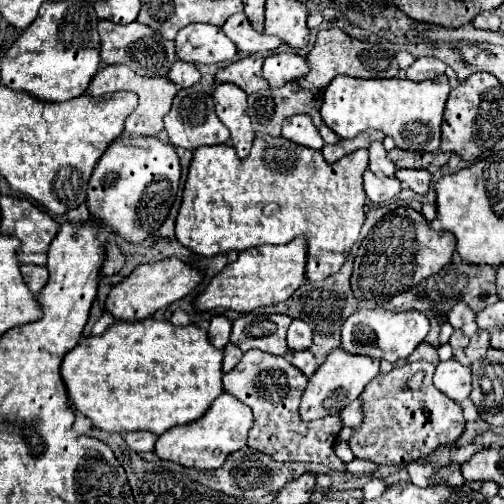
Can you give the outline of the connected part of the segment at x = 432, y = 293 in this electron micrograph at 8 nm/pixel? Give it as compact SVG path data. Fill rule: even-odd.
M450 264L448 268L440 270L438 274L432 274L426 280L426 296L432 298L436 308L440 312L448 312L456 302L466 302L474 312L480 312L482 308L494 304L498 300L496 290L496 272L492 266L476 266L476 264Z

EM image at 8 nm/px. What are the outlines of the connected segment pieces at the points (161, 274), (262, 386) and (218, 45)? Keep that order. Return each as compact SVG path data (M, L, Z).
M166 258L160 262L152 262L152 264L142 264L140 268L136 268L136 272L132 272L132 276L128 276L124 282L112 288L106 300L106 310L116 320L128 320L128 322L144 320L152 316L156 310L166 308L172 302L184 298L202 282L202 278L204 278L202 270L196 270L178 258Z
M252 348L242 356L232 372L224 374L222 382L228 394L248 404L254 412L254 426L248 436L250 448L256 448L278 462L316 462L328 466L330 470L346 472L346 464L334 454L332 448L342 430L342 418L338 414L326 416L316 422L318 428L310 428L310 422L300 418L300 398L306 390L308 378L284 356L274 356Z
M188 24L178 32L174 42L178 58L192 64L230 62L238 52L222 28L212 24Z

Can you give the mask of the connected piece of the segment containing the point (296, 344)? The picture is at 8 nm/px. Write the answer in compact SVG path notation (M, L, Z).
M292 320L288 328L288 346L292 350L304 350L312 344L312 330L302 320Z

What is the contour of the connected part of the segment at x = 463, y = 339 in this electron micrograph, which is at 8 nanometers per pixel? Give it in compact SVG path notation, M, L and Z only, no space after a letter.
M454 330L450 338L450 346L452 346L454 358L460 364L470 366L474 360L486 356L486 350L490 348L490 334L486 330L478 330L474 336L466 336L464 332Z

